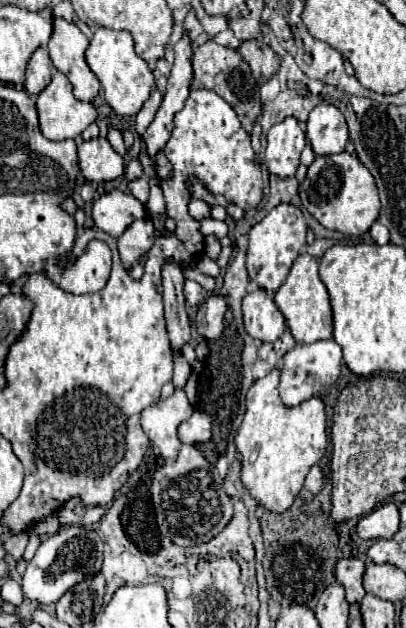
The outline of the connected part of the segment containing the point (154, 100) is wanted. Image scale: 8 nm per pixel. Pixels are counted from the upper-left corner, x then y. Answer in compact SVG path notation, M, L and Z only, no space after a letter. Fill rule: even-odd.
M154 90L154 92L150 94L148 102L144 104L144 108L136 114L136 132L140 134L140 138L142 138L142 134L146 132L148 124L154 120L160 104L162 104L162 92L160 92L160 90Z

